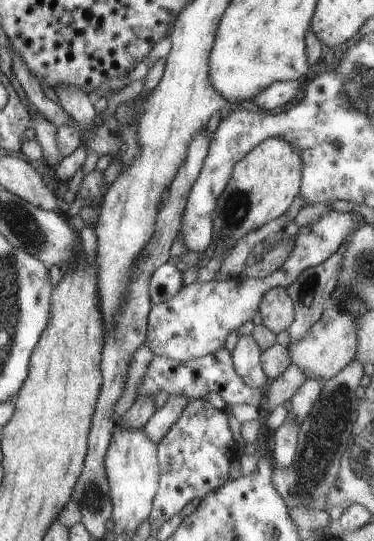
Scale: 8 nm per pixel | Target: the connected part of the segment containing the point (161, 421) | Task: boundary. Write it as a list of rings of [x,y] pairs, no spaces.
[[[168,395],[165,404],[155,410],[155,413],[146,421],[143,431],[146,436],[157,444],[158,441],[170,430],[170,427],[187,405],[188,397],[182,395]]]

